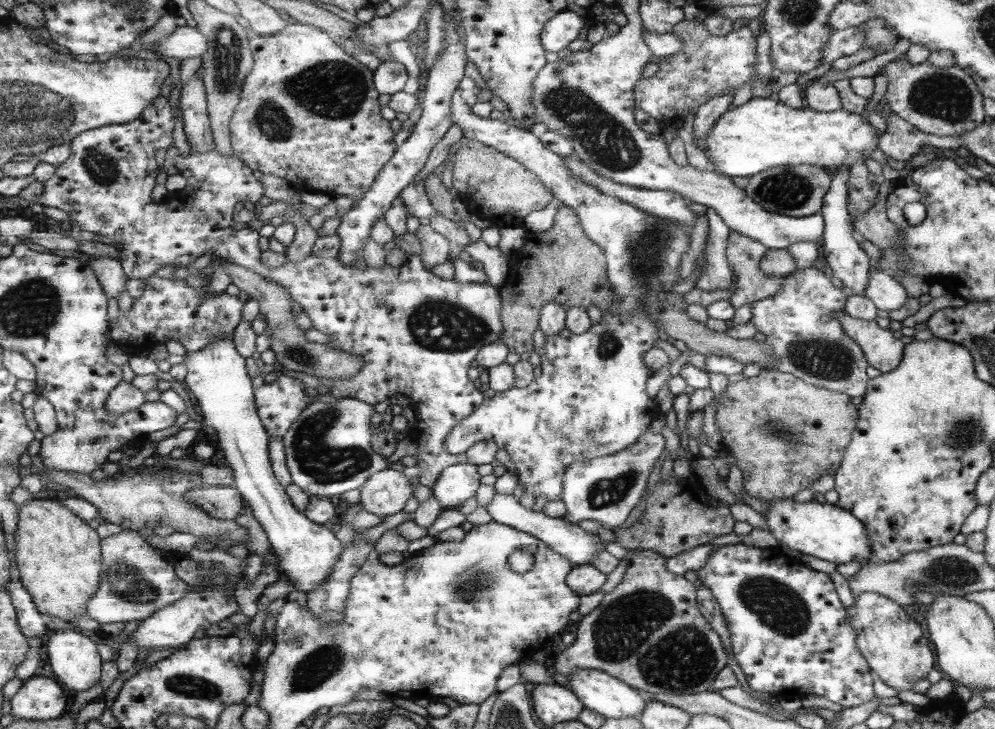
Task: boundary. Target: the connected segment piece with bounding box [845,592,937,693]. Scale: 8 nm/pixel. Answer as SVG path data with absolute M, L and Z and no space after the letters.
M874 592L854 597L856 603L848 610L850 624L858 634L858 648L878 674L878 679L896 689L898 693L910 691L912 683L926 679L936 666L937 654L930 648L928 634L914 622L896 602Z

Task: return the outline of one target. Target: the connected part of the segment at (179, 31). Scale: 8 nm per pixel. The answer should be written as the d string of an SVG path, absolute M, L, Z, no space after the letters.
M178 26L167 37L158 41L156 54L184 61L185 58L200 58L207 53L208 37L196 27Z

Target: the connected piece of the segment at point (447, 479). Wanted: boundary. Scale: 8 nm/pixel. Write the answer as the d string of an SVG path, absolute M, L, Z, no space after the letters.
M460 463L447 466L433 482L432 495L445 510L458 508L458 504L464 504L476 494L480 486L480 475L474 464Z

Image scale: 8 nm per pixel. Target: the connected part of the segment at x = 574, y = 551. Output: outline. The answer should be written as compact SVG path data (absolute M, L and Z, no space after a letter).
M496 492L492 501L485 508L492 516L492 521L507 524L516 530L525 531L526 534L532 534L534 537L542 539L546 546L568 559L572 565L590 564L594 553L598 553L604 546L598 534L595 535L582 529L580 524L572 524L562 518L547 516L542 511L532 511L532 509L525 508L520 505L513 494L498 494Z

